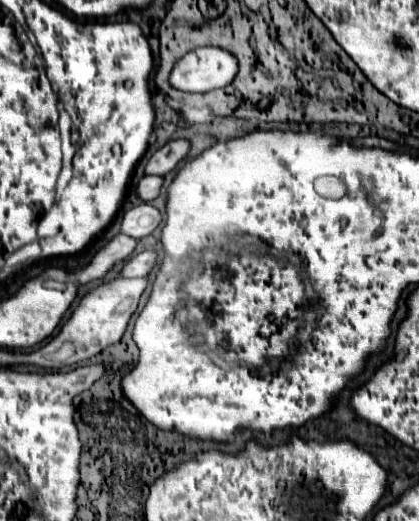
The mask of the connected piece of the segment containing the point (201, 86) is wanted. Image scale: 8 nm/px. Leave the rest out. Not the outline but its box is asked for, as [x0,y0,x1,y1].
[171,47,239,93]

